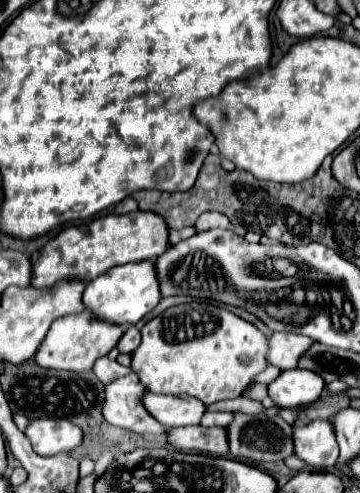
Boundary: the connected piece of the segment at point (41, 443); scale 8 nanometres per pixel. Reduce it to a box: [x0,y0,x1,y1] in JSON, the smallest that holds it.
[25,418,81,456]

